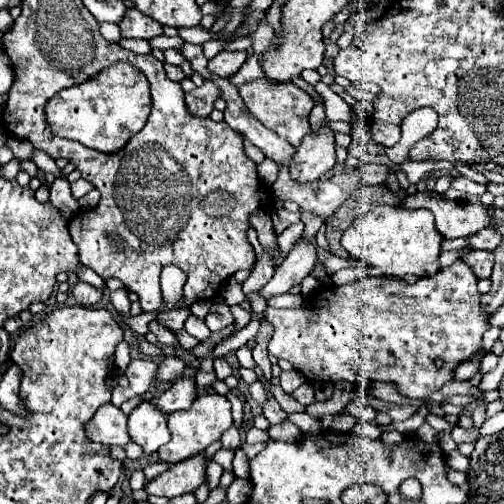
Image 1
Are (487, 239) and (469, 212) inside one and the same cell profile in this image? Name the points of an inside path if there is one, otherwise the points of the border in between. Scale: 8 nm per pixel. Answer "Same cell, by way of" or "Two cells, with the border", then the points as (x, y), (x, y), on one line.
Two cells, with the border (467, 239), (470, 235), (475, 235), (478, 231), (484, 230), (489, 226)

